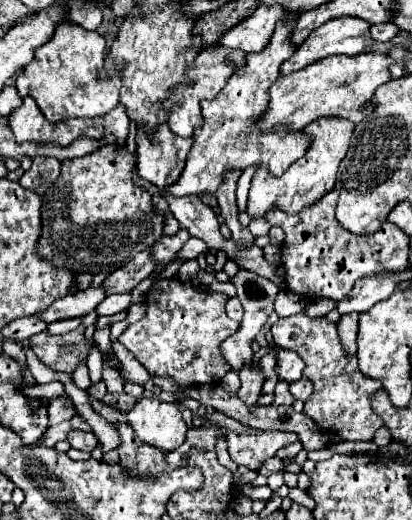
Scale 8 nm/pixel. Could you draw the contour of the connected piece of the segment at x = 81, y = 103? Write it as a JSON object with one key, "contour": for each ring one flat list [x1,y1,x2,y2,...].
{"contour":[[60,23,54,31,54,37,44,43,42,47,36,49,34,59,22,69,22,73,16,77,16,89,20,93,20,97,34,97,34,101,38,103,42,115,50,121,50,123,58,123,58,121,66,121,72,117,98,117,98,115,106,115,108,111,112,111,118,105,118,93,120,93,120,77,108,77,104,73,104,51,106,51,106,41,102,35,98,35,96,31,84,31,80,25,76,23]]}

